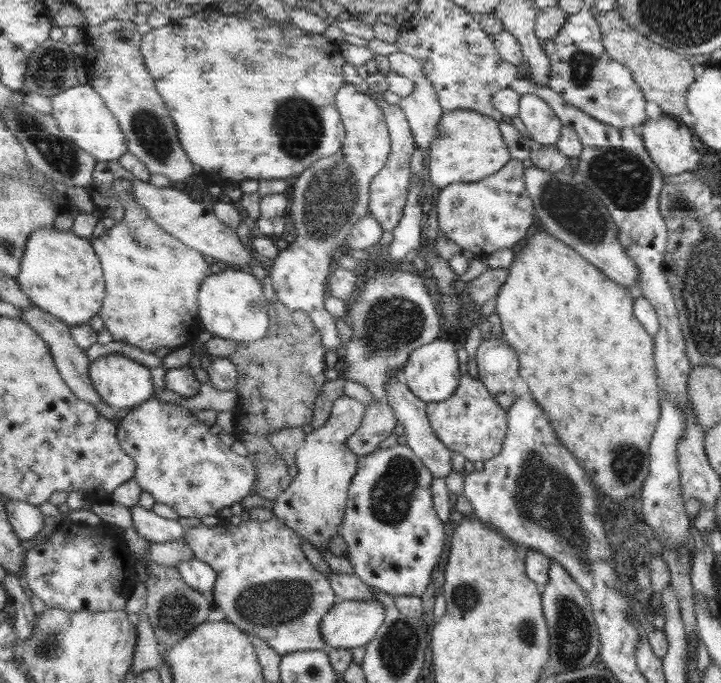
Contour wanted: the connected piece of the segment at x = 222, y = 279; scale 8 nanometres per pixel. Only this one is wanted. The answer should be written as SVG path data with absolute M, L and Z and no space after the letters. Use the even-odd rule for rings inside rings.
M248 269L216 270L204 280L198 295L200 300L200 320L211 335L238 342L253 342L268 335L271 317L268 313L270 301L265 296L264 285Z

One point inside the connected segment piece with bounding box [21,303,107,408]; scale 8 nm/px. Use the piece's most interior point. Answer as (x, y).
(71, 360)

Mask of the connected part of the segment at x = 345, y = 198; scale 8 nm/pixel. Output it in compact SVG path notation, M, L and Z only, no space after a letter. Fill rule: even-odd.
M345 84L336 96L338 111L346 128L347 138L336 155L317 160L297 177L289 214L292 218L295 240L281 250L272 261L269 271L279 302L290 309L306 312L316 324L322 343L328 350L339 352L343 358L345 341L334 316L326 309L328 278L331 261L348 252L348 238L354 224L371 215L372 180L380 174L392 154L392 136L387 118L378 102L366 92Z

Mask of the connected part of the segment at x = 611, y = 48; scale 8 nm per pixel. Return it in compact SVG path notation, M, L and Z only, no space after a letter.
M598 12L594 17L600 39L609 58L624 64L631 73L631 78L644 99L654 102L663 114L677 118L686 112L686 98L689 84L695 80L693 69L683 56L651 42L646 36L627 25L615 12Z

